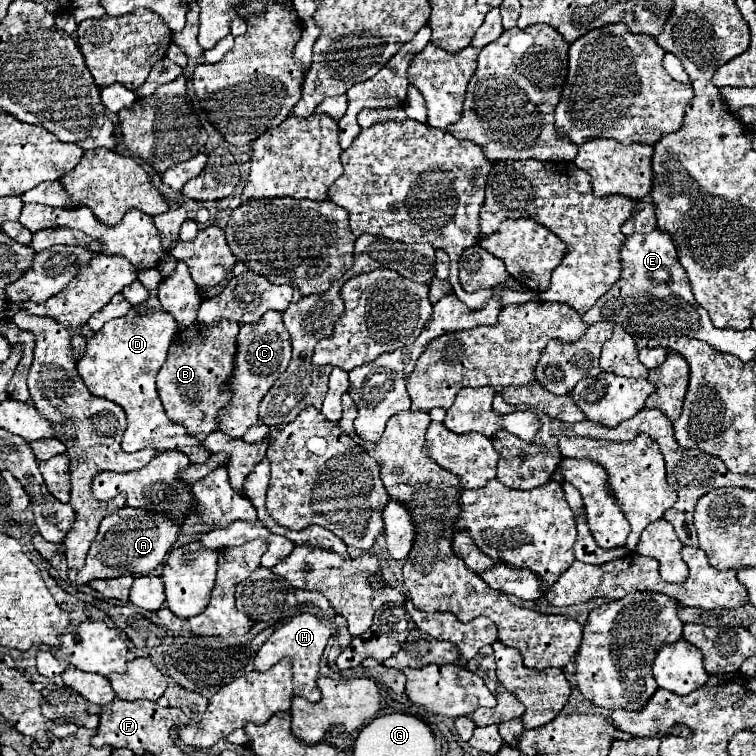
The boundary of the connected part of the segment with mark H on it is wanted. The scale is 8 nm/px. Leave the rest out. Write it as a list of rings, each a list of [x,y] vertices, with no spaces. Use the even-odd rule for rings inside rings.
[[[301,613],[293,617],[289,623],[279,627],[257,651],[255,655],[255,669],[257,671],[267,671],[275,661],[281,657],[291,657],[293,661],[293,693],[299,697],[305,697],[309,701],[319,701],[321,691],[317,687],[317,671],[319,671],[319,659],[323,655],[323,649],[327,645],[327,639],[331,635],[331,629],[323,625],[315,615],[311,613]]]

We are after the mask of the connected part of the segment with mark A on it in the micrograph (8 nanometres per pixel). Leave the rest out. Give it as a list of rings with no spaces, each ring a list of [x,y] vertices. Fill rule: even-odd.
[[[123,507],[121,511],[107,515],[101,521],[97,537],[87,553],[85,567],[77,573],[69,571],[69,581],[83,585],[91,579],[111,579],[111,577],[121,577],[125,573],[131,573],[131,575],[149,573],[159,563],[165,561],[165,555],[169,553],[177,535],[179,535],[179,525],[165,519],[163,515],[153,511]]]

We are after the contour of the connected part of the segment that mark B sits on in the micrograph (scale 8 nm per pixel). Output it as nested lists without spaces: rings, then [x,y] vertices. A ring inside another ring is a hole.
[[[221,321],[217,325],[201,325],[187,327],[187,331],[179,331],[169,347],[167,361],[157,373],[157,391],[163,401],[167,415],[185,425],[185,429],[203,441],[209,433],[219,429],[219,411],[231,403],[231,391],[227,391],[227,383],[233,375],[233,357],[237,347],[239,325]]]

